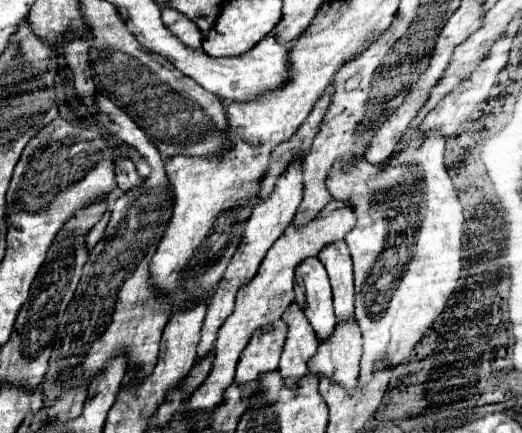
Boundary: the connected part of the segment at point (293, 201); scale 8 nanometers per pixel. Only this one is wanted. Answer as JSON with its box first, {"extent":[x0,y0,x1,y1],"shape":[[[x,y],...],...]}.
{"extent":[197,161,303,357],"shape":[[[295,161],[295,165],[291,165],[291,169],[287,169],[287,173],[283,173],[283,177],[279,177],[271,197],[267,197],[265,201],[261,201],[255,207],[255,213],[251,213],[251,221],[247,221],[247,225],[245,225],[243,241],[239,243],[239,249],[235,251],[235,257],[231,259],[231,265],[227,267],[227,271],[223,275],[223,281],[219,281],[219,285],[215,287],[215,293],[211,297],[211,303],[209,303],[209,309],[207,309],[207,317],[205,317],[205,323],[203,323],[203,329],[201,329],[201,341],[197,345],[197,355],[199,357],[205,357],[209,353],[209,349],[213,347],[217,331],[221,329],[223,321],[233,313],[233,303],[235,303],[235,295],[237,295],[239,287],[249,283],[255,277],[265,253],[269,251],[269,247],[283,235],[283,231],[293,221],[301,199],[303,199],[301,161]]]}

